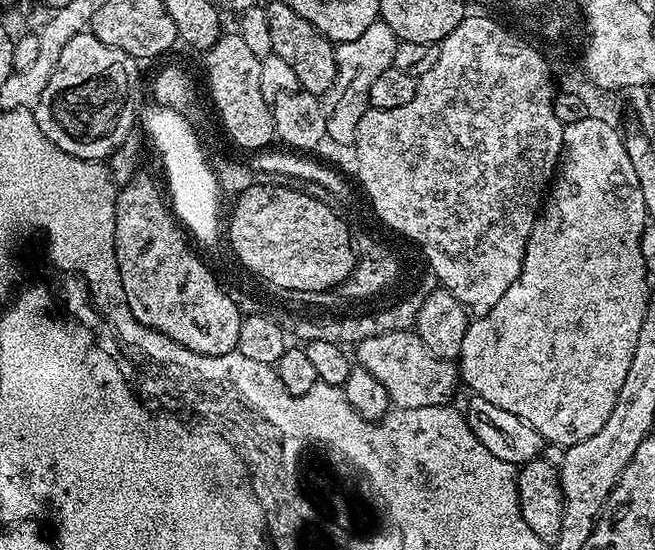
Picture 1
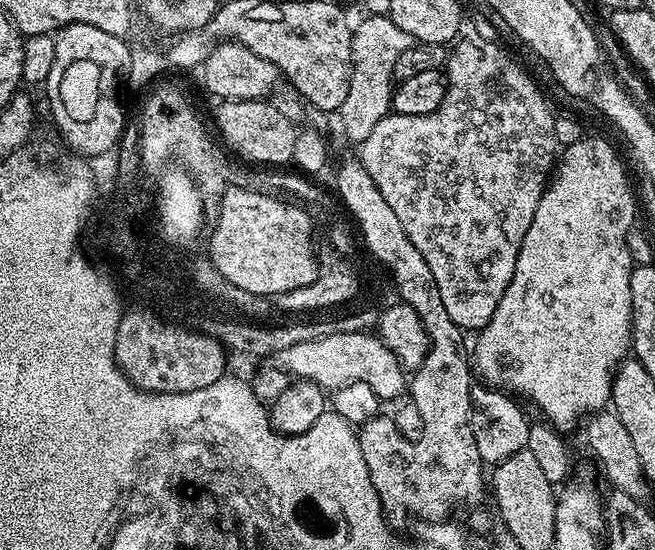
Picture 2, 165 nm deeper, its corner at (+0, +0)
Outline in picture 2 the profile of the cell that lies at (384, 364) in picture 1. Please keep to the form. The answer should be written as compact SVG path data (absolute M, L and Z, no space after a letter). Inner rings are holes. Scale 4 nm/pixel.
M365 332L330 334L312 342L299 343L279 353L279 367L296 378L313 380L319 388L331 390L350 382L366 382L370 390L388 402L395 396L405 395L406 372L399 358L384 345L376 334Z

